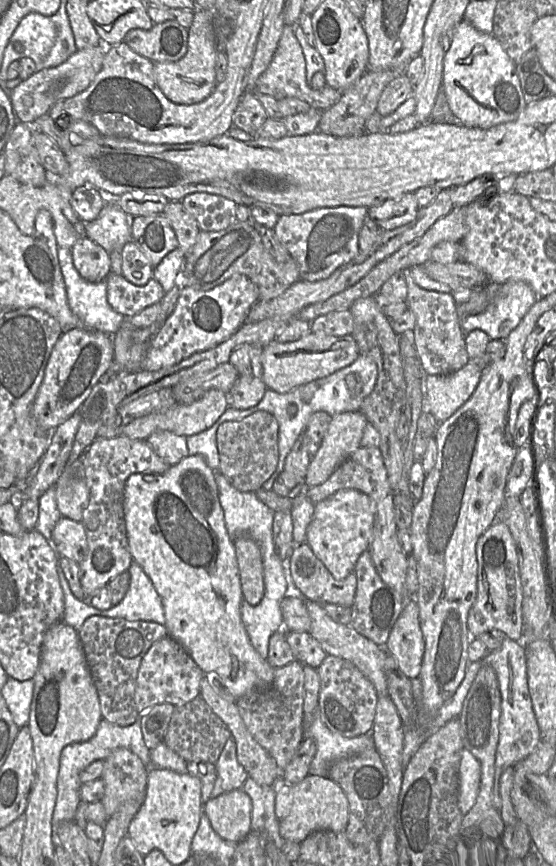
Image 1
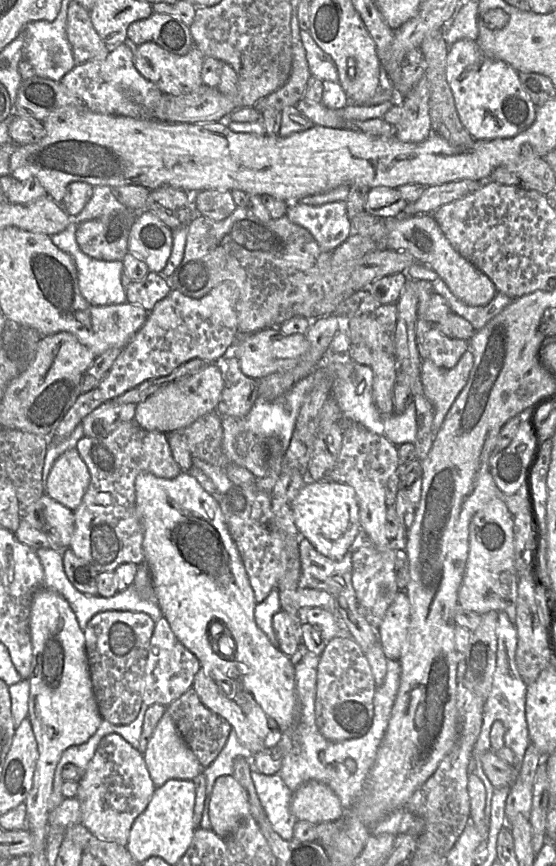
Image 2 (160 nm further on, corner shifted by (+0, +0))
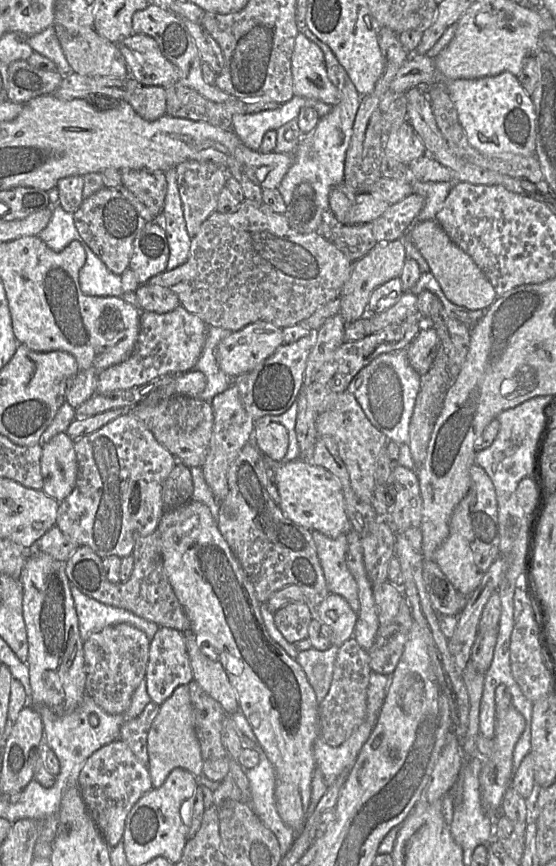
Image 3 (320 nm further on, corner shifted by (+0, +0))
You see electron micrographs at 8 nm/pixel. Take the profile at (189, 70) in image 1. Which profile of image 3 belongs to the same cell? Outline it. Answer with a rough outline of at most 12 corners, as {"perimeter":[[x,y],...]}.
{"perimeter":[[133,33],[117,47],[139,85],[166,88],[178,68],[152,37]]}

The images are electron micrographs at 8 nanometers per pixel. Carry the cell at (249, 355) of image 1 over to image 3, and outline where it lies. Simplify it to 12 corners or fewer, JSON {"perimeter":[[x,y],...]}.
{"perimeter":[[234,382],[211,405],[201,468],[220,504],[228,470],[254,432]]}

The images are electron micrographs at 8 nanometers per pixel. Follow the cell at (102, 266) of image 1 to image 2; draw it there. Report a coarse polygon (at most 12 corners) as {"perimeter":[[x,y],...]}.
{"perimeter":[[137,212],[80,223],[80,250],[123,261]]}

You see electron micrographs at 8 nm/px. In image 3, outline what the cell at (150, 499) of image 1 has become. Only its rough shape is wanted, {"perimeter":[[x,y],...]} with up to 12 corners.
{"perimeter":[[210,509],[157,530],[201,652],[220,662],[300,834],[315,691],[269,635]]}

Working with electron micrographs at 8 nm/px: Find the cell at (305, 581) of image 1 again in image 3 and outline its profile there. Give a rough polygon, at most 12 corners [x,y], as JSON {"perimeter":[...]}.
{"perimeter":[[311,534],[328,591],[358,613],[358,586],[346,563],[346,534]]}

